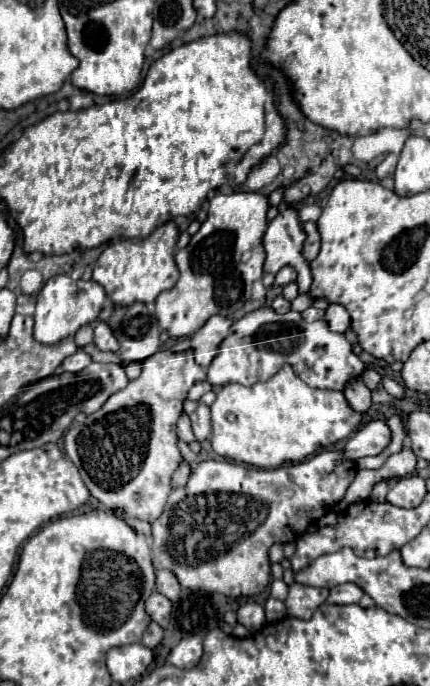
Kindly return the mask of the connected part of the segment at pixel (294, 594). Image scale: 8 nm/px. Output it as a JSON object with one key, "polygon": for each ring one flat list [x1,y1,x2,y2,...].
{"polygon":[[295,583,289,587,289,595,285,599,287,613,297,619,309,619,315,609,325,603,329,591,327,589,317,589,317,587,305,587,301,583]]}

